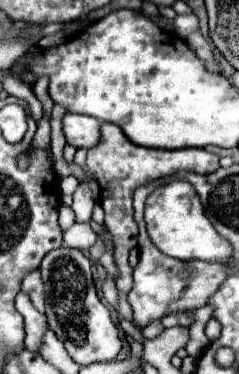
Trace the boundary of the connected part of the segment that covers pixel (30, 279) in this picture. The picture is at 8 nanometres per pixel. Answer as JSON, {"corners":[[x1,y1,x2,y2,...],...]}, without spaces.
{"corners":[[32,271,24,277,22,281,22,291,30,297,32,305,44,313,44,285,42,285,42,279,40,279,40,271]]}

